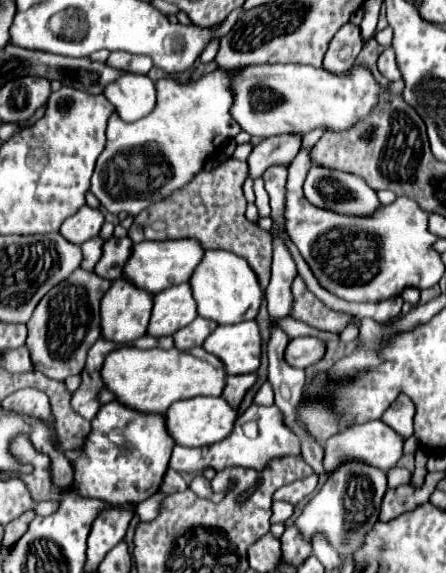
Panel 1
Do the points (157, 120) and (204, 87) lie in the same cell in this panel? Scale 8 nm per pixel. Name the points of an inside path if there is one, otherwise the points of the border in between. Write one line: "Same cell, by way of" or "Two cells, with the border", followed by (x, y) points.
Same cell, by way of (162, 128), (197, 116)

